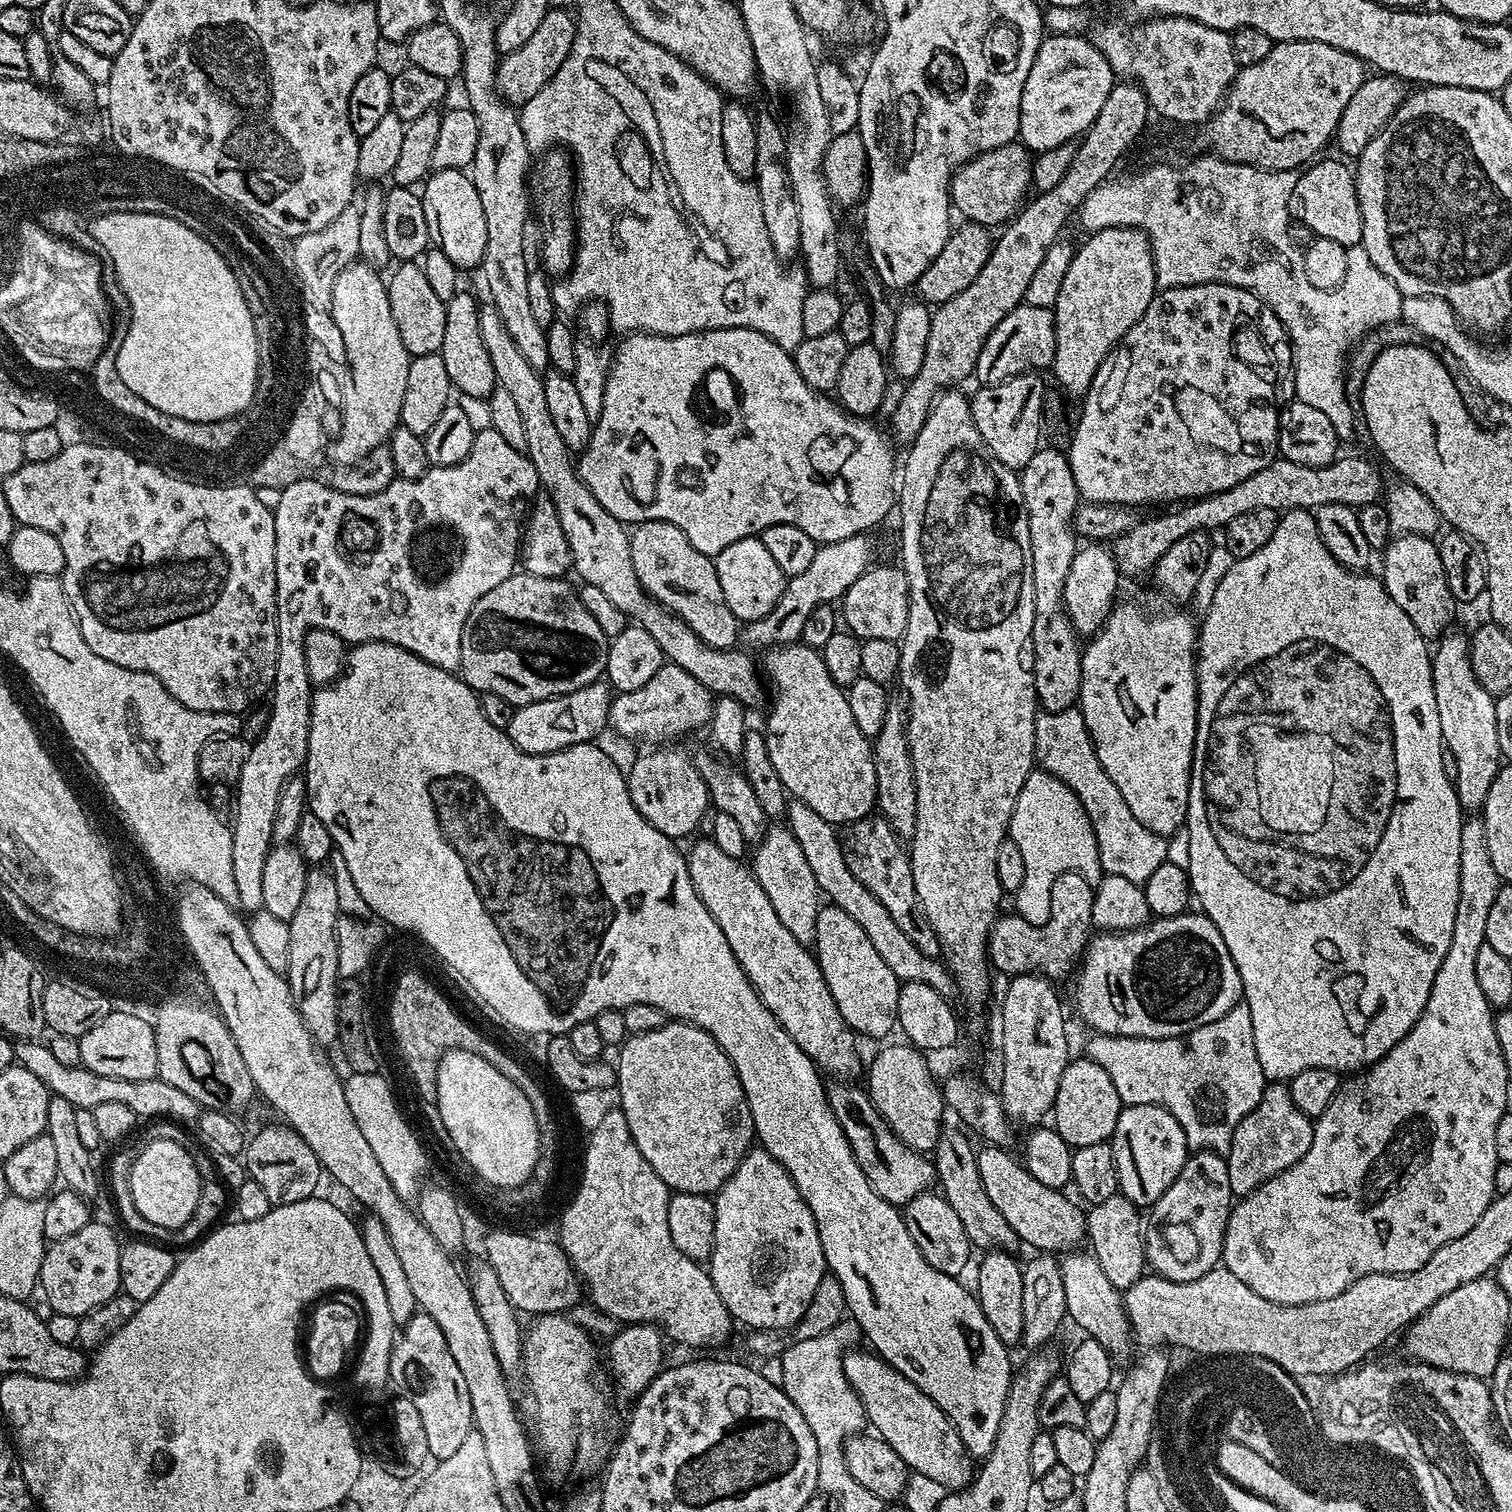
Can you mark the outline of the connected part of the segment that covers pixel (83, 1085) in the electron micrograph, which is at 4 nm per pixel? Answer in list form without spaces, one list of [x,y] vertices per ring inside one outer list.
[[[39,1039],[21,1040],[15,1045],[15,1063],[19,1067],[30,1070],[38,1082],[42,1082],[48,1088],[52,1096],[66,1098],[78,1108],[93,1108],[102,1106],[105,1102],[119,1102],[126,1105],[129,1110],[134,1110],[138,1118],[144,1116],[169,1116],[172,1120],[199,1121],[202,1106],[190,1094],[178,1090],[178,1086],[170,1086],[170,1082],[151,1076],[145,1080],[127,1080],[126,1078],[105,1078],[102,1074],[94,1074],[94,1070],[85,1068],[83,1064],[65,1066],[58,1062],[54,1054],[50,1054],[47,1043]]]

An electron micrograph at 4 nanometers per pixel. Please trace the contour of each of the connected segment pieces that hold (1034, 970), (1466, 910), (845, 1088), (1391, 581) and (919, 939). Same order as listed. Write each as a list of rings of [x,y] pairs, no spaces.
[[[1066,872],[1062,877],[1064,884],[1064,908],[1057,907],[1054,912],[1054,918],[1049,919],[1046,924],[1031,924],[1026,922],[1026,918],[1015,914],[997,915],[992,933],[988,936],[988,959],[991,967],[1000,972],[1005,972],[1005,977],[1027,976],[1029,974],[1039,974],[1047,976],[1049,981],[1057,982],[1068,971],[1079,965],[1090,939],[1090,933],[1093,931],[1092,919],[1094,918],[1094,894],[1096,889],[1093,881],[1082,878],[1082,874],[1077,872]]]
[[[1465,819],[1462,826],[1462,843],[1458,849],[1458,914],[1454,914],[1454,934],[1450,937],[1450,950],[1446,950],[1446,958],[1442,958],[1442,966],[1434,978],[1434,986],[1430,990],[1430,998],[1426,1002],[1426,1010],[1414,1022],[1410,1034],[1402,1038],[1383,1056],[1377,1064],[1370,1064],[1362,1074],[1352,1074],[1340,1085],[1340,1091],[1326,1106],[1321,1116],[1314,1120],[1314,1142],[1310,1142],[1310,1150],[1302,1154],[1294,1166],[1282,1170],[1274,1178],[1270,1178],[1262,1186],[1239,1202],[1233,1203],[1228,1214],[1228,1225],[1224,1231],[1223,1267],[1246,1282],[1254,1294],[1262,1294],[1270,1302],[1279,1304],[1305,1304],[1306,1302],[1322,1302],[1322,1298],[1334,1298],[1334,1294],[1342,1294],[1355,1280],[1366,1274],[1375,1272],[1409,1272],[1418,1270],[1438,1249],[1446,1246],[1446,1242],[1454,1242],[1454,1238],[1462,1238],[1466,1230],[1472,1229],[1474,1222],[1486,1214],[1492,1204],[1494,1190],[1494,1170],[1497,1166],[1494,1154],[1494,1133],[1498,1126],[1498,1118],[1509,1111],[1506,1063],[1503,1062],[1502,1049],[1495,1033],[1494,1010],[1486,1002],[1482,990],[1478,986],[1478,978],[1474,971],[1474,962],[1478,958],[1478,950],[1485,944],[1486,918],[1490,914],[1490,905],[1498,894],[1501,886],[1498,870],[1494,870],[1494,862],[1490,862],[1490,846],[1486,846],[1486,830],[1483,819]]]
[[[844,1078],[833,1079],[831,1083],[827,1085],[830,1110],[834,1110],[834,1118],[838,1118],[838,1126],[842,1126],[842,1134],[846,1134],[854,1158],[858,1162],[858,1166],[862,1166],[862,1174],[866,1174],[866,1182],[870,1182],[870,1186],[876,1191],[878,1198],[882,1198],[888,1204],[903,1206],[916,1196],[929,1191],[937,1183],[935,1163],[925,1153],[916,1152],[893,1134],[890,1126],[882,1118],[882,1114],[878,1114],[867,1091],[861,1085],[859,1088],[856,1082],[849,1082]]]
[[[1396,536],[1389,540],[1388,547],[1383,549],[1384,556],[1384,589],[1406,610],[1406,618],[1414,622],[1414,626],[1426,638],[1439,638],[1449,631],[1452,619],[1456,616],[1458,602],[1450,594],[1450,586],[1446,586],[1446,570],[1442,570],[1442,558],[1438,558],[1437,541],[1427,536]]]
[[[873,814],[847,825],[842,832],[842,843],[844,857],[850,870],[854,870],[854,878],[858,878],[858,882],[862,882],[862,886],[866,886],[866,890],[870,890],[870,894],[874,894],[878,902],[882,902],[882,906],[890,910],[890,918],[898,922],[898,926],[912,939],[914,946],[918,946],[922,954],[939,957],[942,952],[940,943],[934,930],[924,919],[920,902],[916,898],[909,849],[894,834],[883,816]]]

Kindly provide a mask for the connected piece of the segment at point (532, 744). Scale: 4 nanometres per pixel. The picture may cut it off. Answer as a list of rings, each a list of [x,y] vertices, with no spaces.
[[[597,682],[582,686],[582,690],[574,690],[574,694],[562,694],[558,698],[546,698],[542,702],[519,705],[514,718],[510,718],[510,726],[506,731],[514,746],[539,756],[569,748],[571,744],[587,744],[595,741],[596,735],[603,728],[609,727],[608,708],[613,699],[613,693],[607,683]]]

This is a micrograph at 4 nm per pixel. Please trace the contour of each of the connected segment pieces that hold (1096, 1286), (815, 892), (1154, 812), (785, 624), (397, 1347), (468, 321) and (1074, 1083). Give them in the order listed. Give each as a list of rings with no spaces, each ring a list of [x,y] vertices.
[[[1072,1250],[1059,1261],[1067,1319],[1081,1328],[1085,1337],[1097,1340],[1113,1358],[1124,1356],[1130,1345],[1128,1315],[1124,1312],[1121,1289],[1110,1286],[1102,1266],[1087,1251]]]
[[[772,826],[765,831],[753,852],[756,853],[750,859],[752,873],[758,878],[762,890],[766,890],[766,898],[770,898],[774,914],[778,914],[782,926],[786,926],[786,930],[790,930],[790,934],[794,934],[798,942],[806,946],[815,945],[822,893],[814,882],[814,874],[806,862],[806,854],[802,854],[802,846],[798,846],[798,838],[794,838],[787,826]]]
[[[1117,603],[1100,631],[1082,648],[1082,682],[1078,707],[1086,722],[1102,770],[1118,786],[1130,814],[1154,834],[1169,838],[1185,827],[1192,751],[1196,745],[1196,642],[1198,628],[1184,612],[1144,616],[1140,604]]]
[[[861,534],[842,538],[842,542],[819,545],[814,559],[806,569],[806,574],[787,577],[784,593],[774,606],[774,610],[770,610],[770,614],[762,618],[749,620],[743,625],[743,643],[748,643],[749,649],[764,648],[763,650],[797,643],[802,634],[802,626],[806,626],[806,618],[810,618],[810,614],[814,614],[818,606],[832,604],[843,598],[846,590],[850,590],[850,586],[854,586],[854,582],[858,582],[858,578],[862,578],[862,574],[868,571],[873,563],[872,544],[868,538],[867,535]]]
[[[417,1311],[399,1329],[392,1346],[388,1379],[414,1402],[426,1430],[431,1459],[437,1462],[453,1456],[461,1448],[466,1434],[474,1429],[472,1399],[462,1370],[458,1370],[450,1346],[446,1346],[446,1338],[442,1338],[442,1330],[438,1330],[438,1322],[425,1312]]]
[[[457,290],[454,298],[446,301],[446,334],[442,338],[440,357],[446,366],[446,374],[450,374],[453,389],[460,396],[478,398],[487,401],[498,387],[494,365],[490,362],[490,354],[482,342],[482,333],[478,330],[478,314],[480,304],[470,293]]]
[[[1073,1059],[1058,1082],[1058,1094],[1050,1113],[1050,1120],[1056,1132],[1062,1134],[1064,1141],[1075,1150],[1082,1146],[1111,1141],[1121,1107],[1118,1090],[1114,1090],[1114,1082],[1110,1082],[1106,1070],[1102,1070],[1102,1066],[1098,1066],[1093,1060]]]

